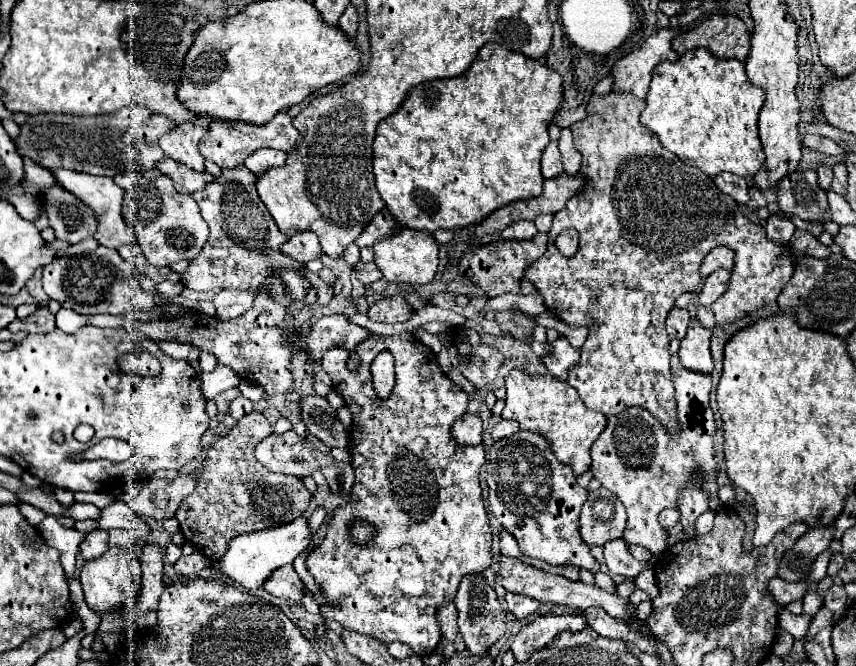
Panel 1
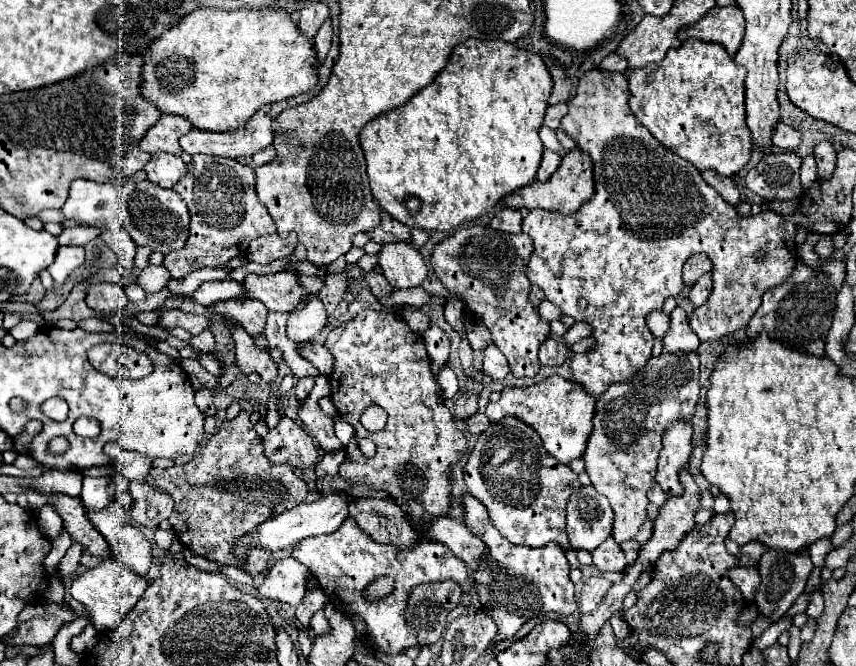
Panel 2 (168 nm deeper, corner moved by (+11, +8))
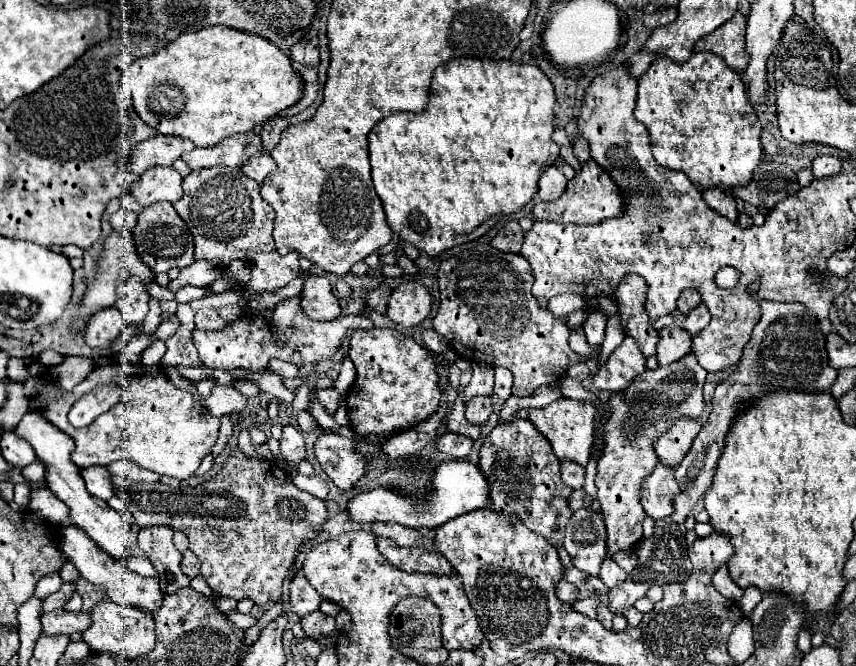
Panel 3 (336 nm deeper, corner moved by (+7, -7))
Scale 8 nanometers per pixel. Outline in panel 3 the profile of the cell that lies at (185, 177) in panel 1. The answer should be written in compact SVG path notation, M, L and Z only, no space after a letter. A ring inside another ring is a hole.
M157 166L157 168L149 168L147 172L141 174L141 180L133 184L131 194L137 198L137 202L141 206L149 206L153 202L175 202L183 196L183 188L181 188L181 174L175 168L167 168L167 166Z

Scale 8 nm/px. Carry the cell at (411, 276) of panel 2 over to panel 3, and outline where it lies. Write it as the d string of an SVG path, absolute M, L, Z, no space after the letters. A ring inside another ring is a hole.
M415 280L399 284L387 304L387 316L403 326L417 326L431 310L429 290Z

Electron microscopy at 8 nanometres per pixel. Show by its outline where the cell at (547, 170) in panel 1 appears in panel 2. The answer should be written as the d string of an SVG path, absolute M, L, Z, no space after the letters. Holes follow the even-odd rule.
M545 149L541 165L539 165L539 171L537 171L537 181L547 181L557 171L559 165L561 165L561 155Z

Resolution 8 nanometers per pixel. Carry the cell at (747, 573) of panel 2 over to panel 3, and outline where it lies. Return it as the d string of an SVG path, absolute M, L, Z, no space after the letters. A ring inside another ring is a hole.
M719 566L719 570L715 572L715 576L713 576L713 586L723 594L723 596L727 596L729 600L733 600L733 602L739 602L741 598L743 598L743 588L737 588L731 580L729 580L729 570L727 570L727 566Z

